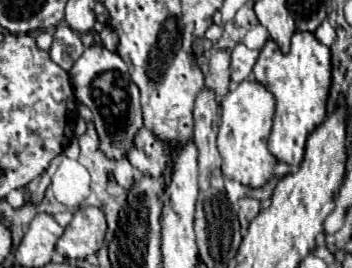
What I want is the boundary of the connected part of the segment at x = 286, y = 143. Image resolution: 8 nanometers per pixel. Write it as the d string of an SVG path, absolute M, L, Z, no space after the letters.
M296 32L292 36L292 48L288 54L282 54L278 44L268 40L260 50L252 74L258 84L274 94L276 100L276 114L272 134L268 138L268 150L278 162L298 168L304 158L306 138L326 118L326 100L332 82L330 48L320 44L310 32Z

